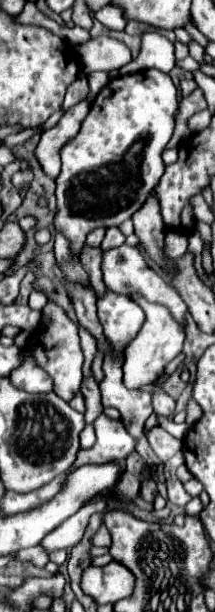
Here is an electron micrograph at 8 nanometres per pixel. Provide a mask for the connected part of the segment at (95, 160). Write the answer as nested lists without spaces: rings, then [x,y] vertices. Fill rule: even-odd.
[[[154,69],[116,77],[94,97],[90,113],[82,121],[80,133],[60,149],[62,171],[56,177],[58,211],[54,215],[54,229],[56,233],[64,235],[70,241],[70,251],[74,257],[80,257],[86,235],[90,231],[98,227],[120,225],[142,207],[148,193],[162,177],[164,163],[160,155],[172,137],[176,111],[178,111],[176,85],[172,83],[168,73]]]

